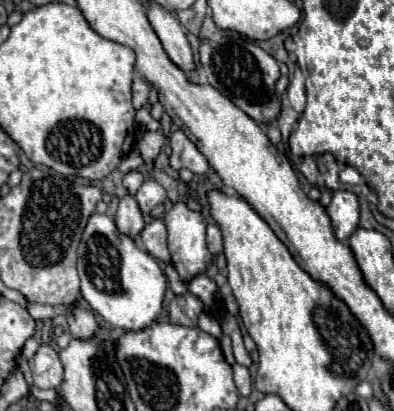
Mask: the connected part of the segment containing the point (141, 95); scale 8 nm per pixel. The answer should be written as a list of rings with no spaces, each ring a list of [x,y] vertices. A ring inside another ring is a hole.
[[[139,76],[133,80],[133,106],[135,108],[143,108],[147,104],[147,96],[149,96],[149,84],[145,80],[141,80]]]

